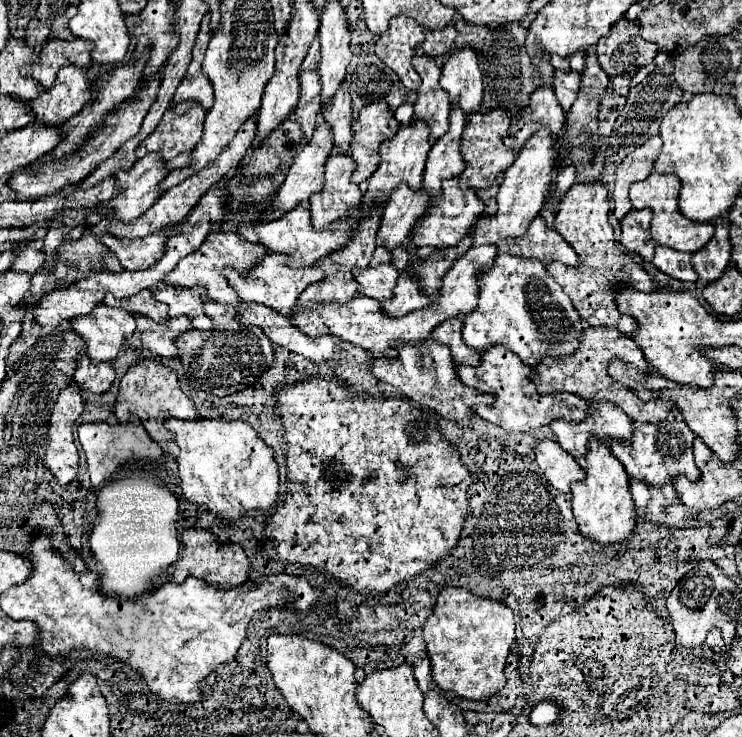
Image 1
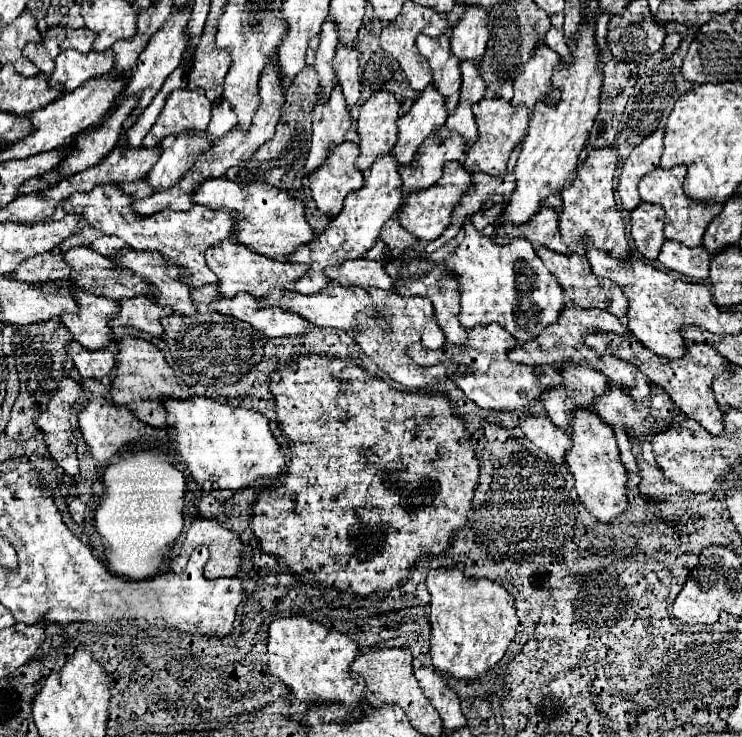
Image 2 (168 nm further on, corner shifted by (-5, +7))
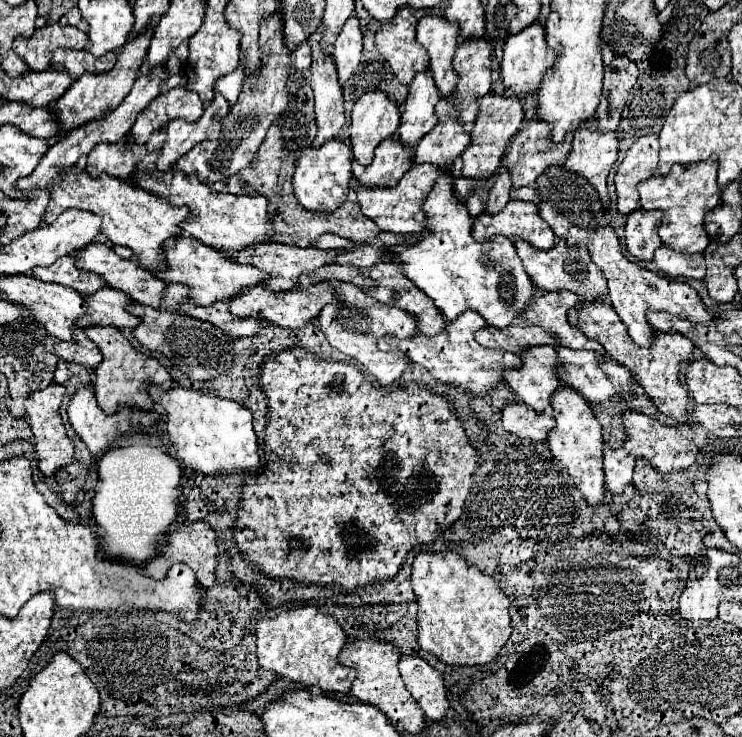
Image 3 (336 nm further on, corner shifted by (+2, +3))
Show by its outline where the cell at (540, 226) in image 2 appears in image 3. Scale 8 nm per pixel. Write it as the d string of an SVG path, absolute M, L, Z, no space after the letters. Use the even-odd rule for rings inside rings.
M509 199L505 209L495 215L481 211L473 219L471 233L477 241L485 241L493 235L505 235L511 241L521 237L543 251L551 249L555 243L553 229L539 217L537 205L519 199Z

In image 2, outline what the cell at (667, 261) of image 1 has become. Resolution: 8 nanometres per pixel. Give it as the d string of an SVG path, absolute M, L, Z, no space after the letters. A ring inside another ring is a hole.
M666 241L660 249L658 261L676 273L682 273L686 277L694 279L706 279L708 277L708 265L710 255L702 247L686 247L676 241Z

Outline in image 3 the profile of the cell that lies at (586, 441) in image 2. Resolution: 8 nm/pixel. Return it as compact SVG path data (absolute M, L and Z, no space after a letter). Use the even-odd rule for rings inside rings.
M559 387L551 397L551 409L555 417L555 427L547 437L547 445L557 461L565 465L569 475L573 477L577 489L585 495L589 505L599 505L605 493L603 481L603 435L601 425L595 419L587 401L571 387Z

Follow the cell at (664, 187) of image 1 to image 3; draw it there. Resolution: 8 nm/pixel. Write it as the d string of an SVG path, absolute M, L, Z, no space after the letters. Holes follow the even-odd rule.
M711 157L699 165L673 165L669 175L653 175L641 185L637 185L643 209L661 209L663 221L659 227L659 237L665 245L683 253L703 253L709 245L709 235L703 227L703 217L711 211L719 197L721 187L717 185L717 157Z

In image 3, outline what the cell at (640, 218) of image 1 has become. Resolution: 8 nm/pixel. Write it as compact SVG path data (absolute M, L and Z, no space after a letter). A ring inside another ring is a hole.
M637 209L631 215L627 215L625 225L627 251L639 261L653 261L655 249L661 247L661 239L657 233L659 223L661 223L661 211Z

